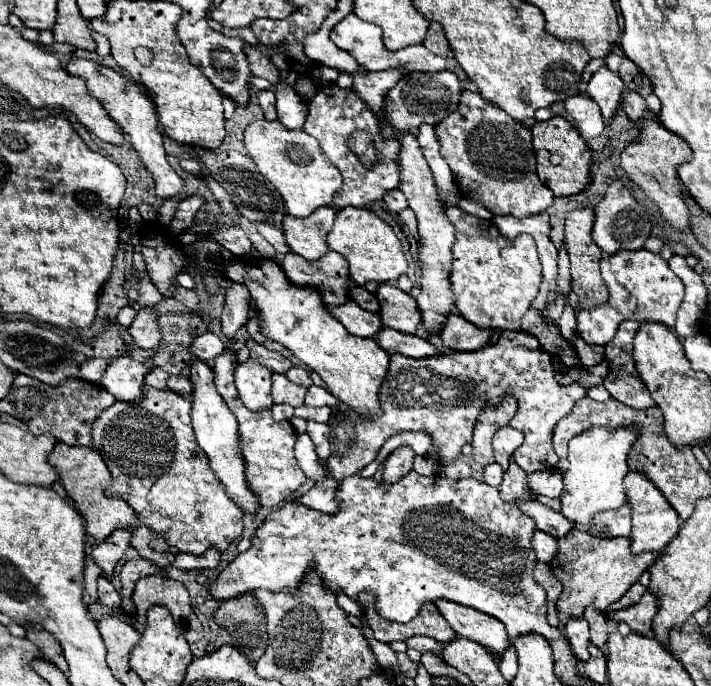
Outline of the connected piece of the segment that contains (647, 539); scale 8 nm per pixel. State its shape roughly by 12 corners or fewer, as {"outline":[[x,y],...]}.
{"outline":[[637,471],[625,477],[631,551],[659,553],[679,515]]}

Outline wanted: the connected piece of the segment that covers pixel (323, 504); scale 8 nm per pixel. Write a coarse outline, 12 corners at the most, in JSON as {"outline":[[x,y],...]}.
{"outline":[[333,477],[317,483],[299,501],[321,513],[335,513]]}

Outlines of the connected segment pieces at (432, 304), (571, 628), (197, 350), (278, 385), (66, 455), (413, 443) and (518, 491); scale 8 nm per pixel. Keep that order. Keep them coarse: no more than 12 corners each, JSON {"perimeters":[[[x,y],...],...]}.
{"perimeters":[[[415,135],[401,143],[401,191],[419,223],[417,305],[429,333],[453,311],[455,231]],[[571,617],[565,637],[579,661],[589,659],[589,625]],[[207,331],[191,343],[191,355],[213,363],[225,351],[219,335]],[[273,375],[273,401],[301,407],[307,389]],[[59,441],[49,463],[103,543],[137,513],[105,495],[111,473],[97,449]],[[399,433],[377,453],[383,463],[397,447],[411,447],[415,455],[429,451],[425,433]],[[513,461],[503,473],[501,499],[535,497],[527,493],[527,473]]]}

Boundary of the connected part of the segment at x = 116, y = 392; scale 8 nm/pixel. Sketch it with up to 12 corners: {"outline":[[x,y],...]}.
{"outline":[[131,357],[109,361],[101,385],[119,401],[141,399],[149,367]]}

